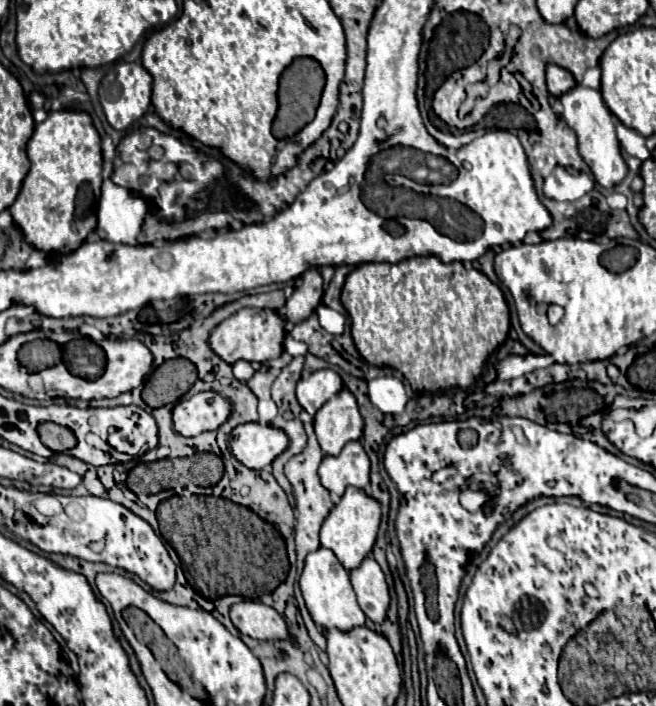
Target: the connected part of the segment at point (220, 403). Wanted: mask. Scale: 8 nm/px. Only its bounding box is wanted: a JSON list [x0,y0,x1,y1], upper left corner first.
[173,390,233,436]

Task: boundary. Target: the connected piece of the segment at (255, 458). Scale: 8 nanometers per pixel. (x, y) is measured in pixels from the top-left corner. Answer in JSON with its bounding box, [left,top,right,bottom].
[229,422,289,470]

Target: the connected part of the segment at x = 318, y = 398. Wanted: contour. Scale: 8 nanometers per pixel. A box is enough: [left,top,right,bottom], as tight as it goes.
[297,370,343,416]

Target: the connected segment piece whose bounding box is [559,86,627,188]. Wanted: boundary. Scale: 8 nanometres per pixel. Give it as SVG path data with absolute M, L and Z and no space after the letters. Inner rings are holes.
M575 86L565 94L565 98L559 98L563 104L563 118L569 124L569 128L577 134L577 148L581 158L589 164L595 182L603 188L613 188L627 176L627 164L621 156L619 138L615 134L615 124L611 120L611 112L607 110L601 94L597 90Z

